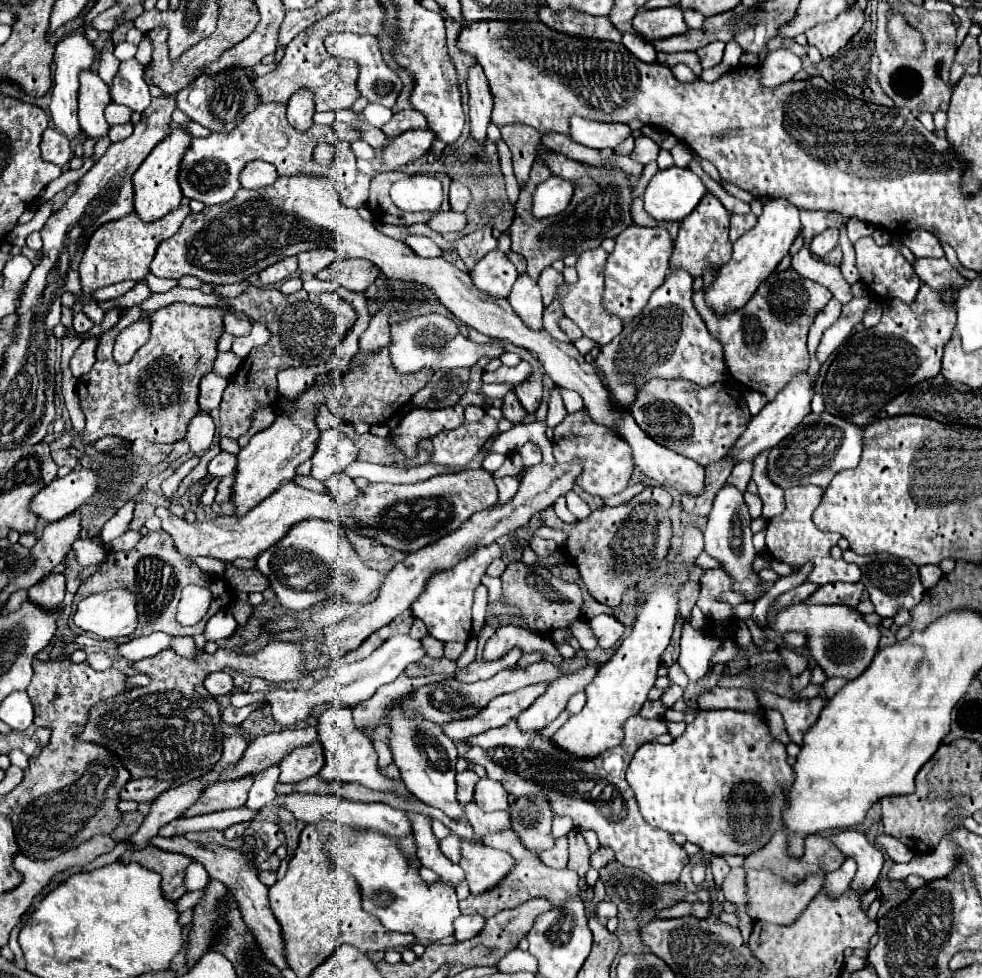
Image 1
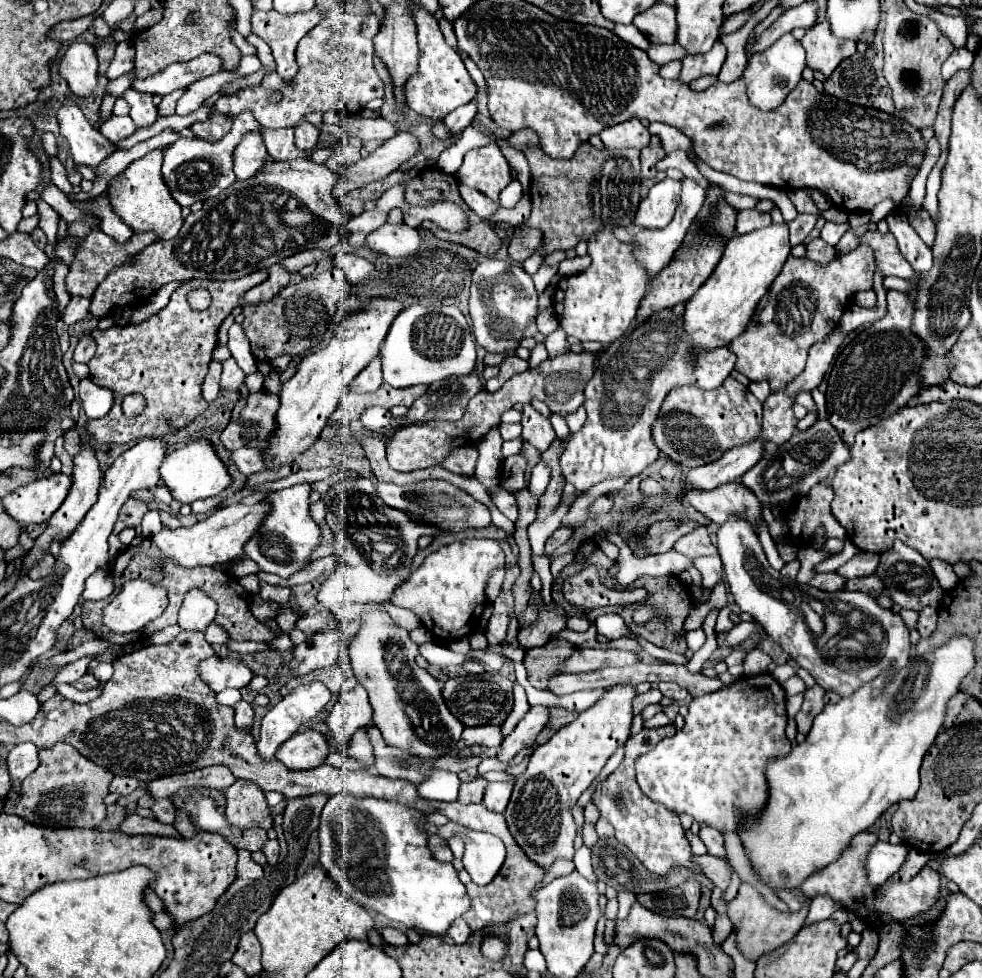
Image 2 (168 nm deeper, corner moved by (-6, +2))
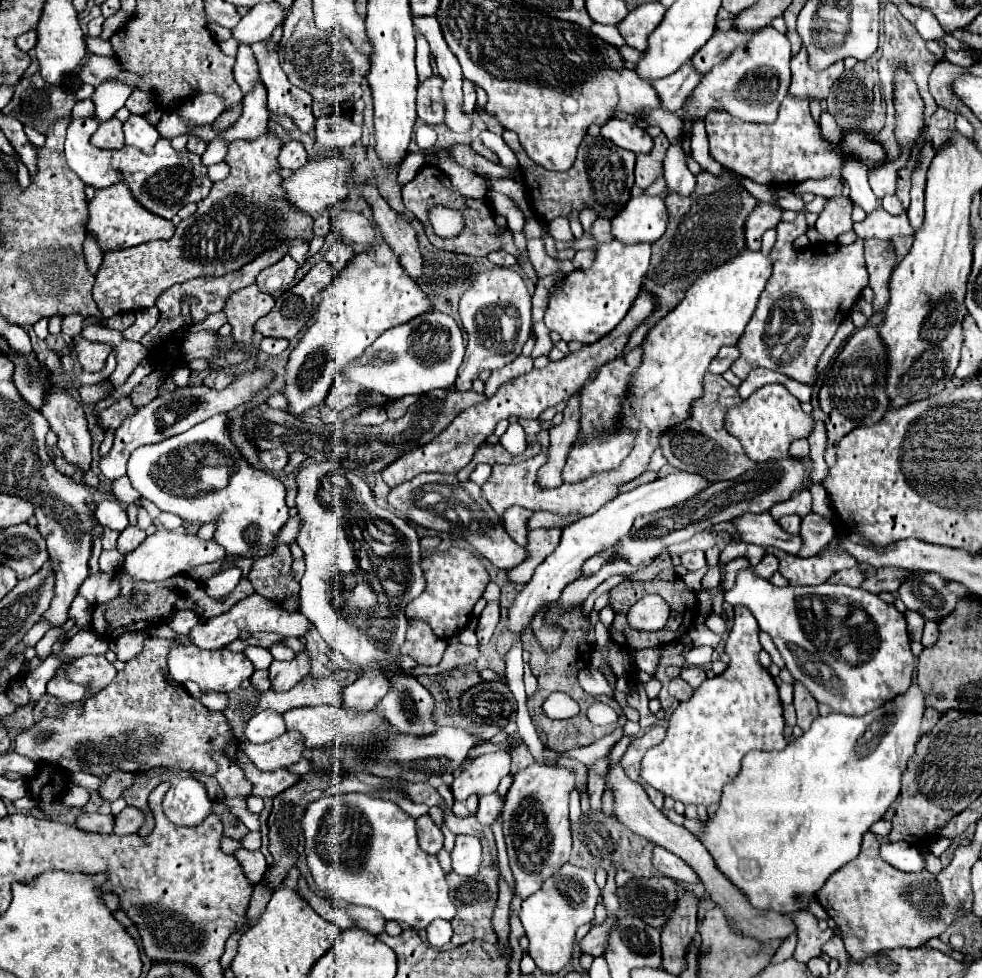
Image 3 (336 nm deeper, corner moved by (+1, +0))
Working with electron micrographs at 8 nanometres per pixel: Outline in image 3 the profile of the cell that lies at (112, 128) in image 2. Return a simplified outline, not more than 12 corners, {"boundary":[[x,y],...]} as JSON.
{"boundary":[[112,117],[100,123],[92,145],[120,149],[124,145],[122,123]]}

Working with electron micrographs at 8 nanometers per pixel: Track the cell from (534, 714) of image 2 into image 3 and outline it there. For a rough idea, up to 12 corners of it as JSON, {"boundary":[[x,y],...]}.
{"boundary":[[498,749],[458,773],[454,799],[496,791],[510,773],[510,751]]}

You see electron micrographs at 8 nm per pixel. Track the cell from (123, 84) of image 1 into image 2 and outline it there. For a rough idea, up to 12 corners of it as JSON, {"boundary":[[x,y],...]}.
{"boundary":[[127,89],[129,117],[141,127],[157,121],[157,107],[149,93]]}

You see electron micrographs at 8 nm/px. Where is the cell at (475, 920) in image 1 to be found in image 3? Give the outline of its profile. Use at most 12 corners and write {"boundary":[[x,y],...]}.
{"boundary":[[450,921],[428,925],[430,945],[444,947],[452,939]]}

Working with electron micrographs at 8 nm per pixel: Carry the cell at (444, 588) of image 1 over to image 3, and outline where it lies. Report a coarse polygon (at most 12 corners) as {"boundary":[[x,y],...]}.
{"boundary":[[470,549],[422,557],[406,619],[448,641],[492,581]]}

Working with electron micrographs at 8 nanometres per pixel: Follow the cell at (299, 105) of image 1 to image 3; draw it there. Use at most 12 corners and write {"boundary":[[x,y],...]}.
{"boundary":[[288,141],[280,167],[300,169],[308,163],[302,141]]}

